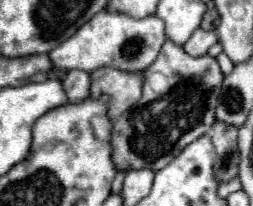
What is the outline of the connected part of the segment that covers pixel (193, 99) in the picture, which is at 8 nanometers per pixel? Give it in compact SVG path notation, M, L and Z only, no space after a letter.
M166 40L160 56L144 70L144 92L138 104L124 112L114 122L114 164L118 170L152 168L162 170L172 162L190 142L210 132L216 122L214 110L220 100L224 74L216 58L188 56L180 44Z

